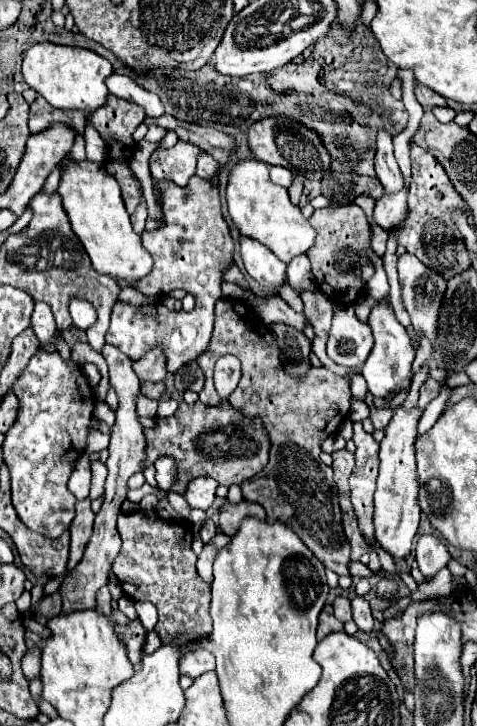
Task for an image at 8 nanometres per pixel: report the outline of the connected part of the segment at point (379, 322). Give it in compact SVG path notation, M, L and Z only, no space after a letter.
M387 297L375 303L375 307L371 309L371 315L369 315L367 323L373 329L375 347L373 347L371 355L367 357L361 373L363 373L365 381L367 381L369 391L375 397L385 399L391 391L399 393L401 389L405 389L405 387L411 385L411 363L413 363L413 357L415 357L415 349L411 345L411 339L409 339L405 327L397 321L395 311L393 311L393 307L391 307L391 303L389 303Z

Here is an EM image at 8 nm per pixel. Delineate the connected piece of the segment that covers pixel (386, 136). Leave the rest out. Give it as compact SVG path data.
M379 129L379 135L377 135L375 171L377 171L377 179L381 179L385 187L385 193L395 193L403 187L403 175L393 155L393 139L391 139L391 133L385 129Z

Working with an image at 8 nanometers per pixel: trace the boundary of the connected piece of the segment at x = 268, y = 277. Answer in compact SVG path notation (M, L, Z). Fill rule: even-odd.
M241 235L239 251L241 251L241 259L243 259L247 273L261 287L273 289L273 287L283 285L287 265L281 263L281 259L277 259L273 251L269 251L263 243L257 243L255 239L247 239L245 235Z

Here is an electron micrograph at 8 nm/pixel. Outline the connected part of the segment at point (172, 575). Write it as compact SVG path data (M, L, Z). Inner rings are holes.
M143 509L121 513L117 529L123 539L123 547L113 561L113 573L117 575L127 599L149 601L157 607L159 621L155 625L155 633L159 633L161 641L169 643L179 639L183 643L193 643L209 637L211 589L209 583L197 575L197 555L191 549L191 531L183 525L165 523L157 511Z

